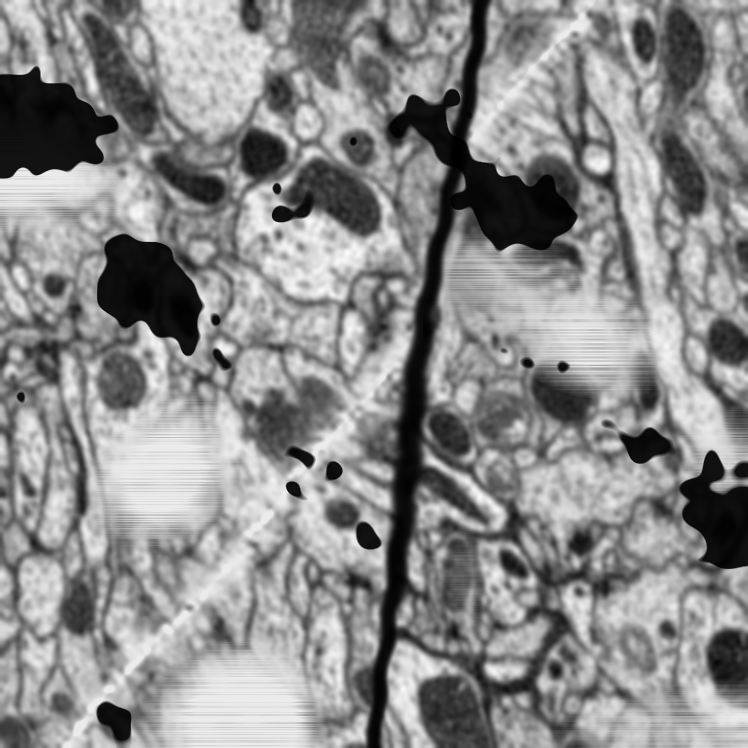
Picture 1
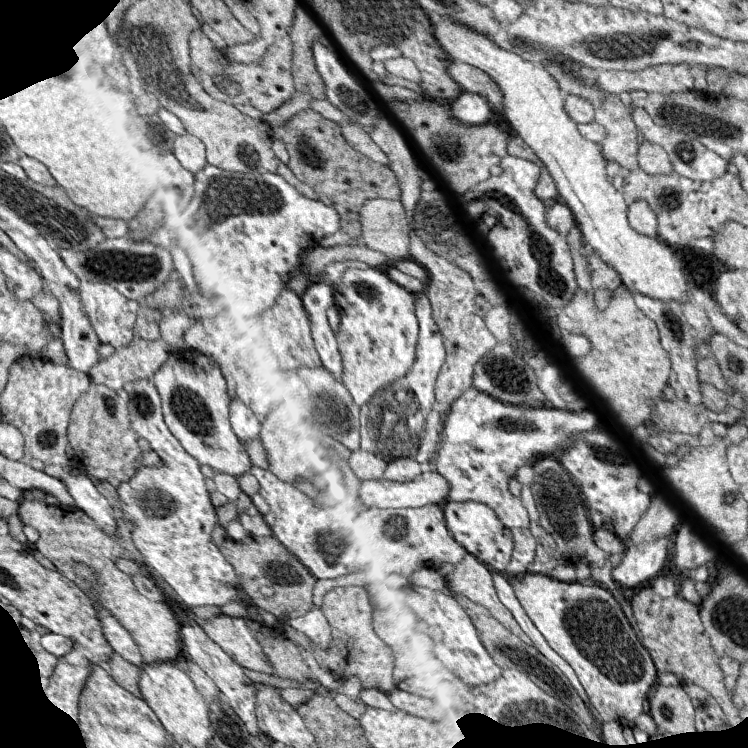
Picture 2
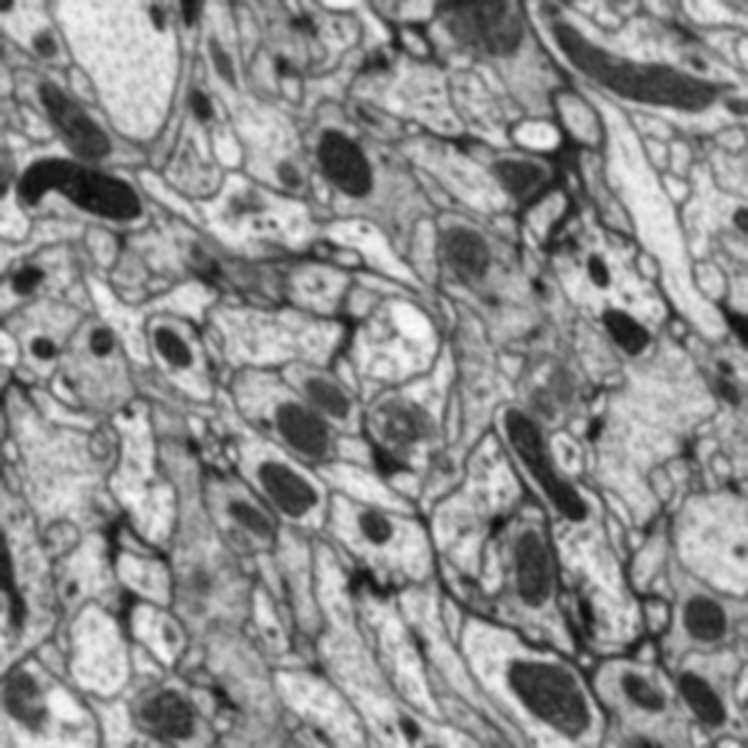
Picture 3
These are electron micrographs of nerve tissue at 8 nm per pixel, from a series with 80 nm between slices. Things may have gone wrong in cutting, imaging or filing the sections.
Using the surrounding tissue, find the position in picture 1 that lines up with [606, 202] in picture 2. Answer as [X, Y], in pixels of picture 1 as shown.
[673, 317]

